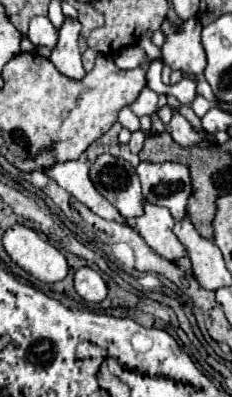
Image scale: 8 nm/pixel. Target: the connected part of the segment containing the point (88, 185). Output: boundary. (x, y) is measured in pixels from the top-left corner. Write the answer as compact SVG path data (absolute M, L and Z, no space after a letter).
M66 161L66 163L54 163L52 167L44 169L44 173L54 179L62 189L66 189L68 193L72 193L80 203L84 203L86 207L90 207L96 215L110 219L110 221L122 221L126 223L126 219L120 217L120 213L114 209L114 205L110 205L92 185L90 175L88 175L88 161Z

